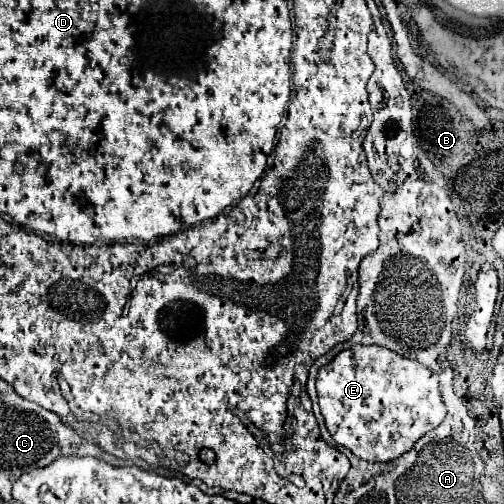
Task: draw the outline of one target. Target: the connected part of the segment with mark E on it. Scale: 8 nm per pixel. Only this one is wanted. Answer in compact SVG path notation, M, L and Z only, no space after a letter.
M356 345L338 353L330 367L318 371L316 389L332 439L366 461L400 457L446 417L438 377L418 361L378 345Z

